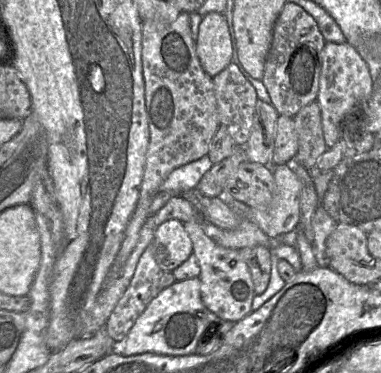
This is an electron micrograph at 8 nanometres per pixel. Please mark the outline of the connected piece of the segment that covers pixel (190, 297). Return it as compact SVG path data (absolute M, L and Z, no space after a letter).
M195 277L175 281L162 290L137 318L126 338L117 343L115 351L125 356L148 352L170 356L195 354L202 335L206 332L214 333L220 321L225 321L205 307L200 296L200 286L200 279Z

